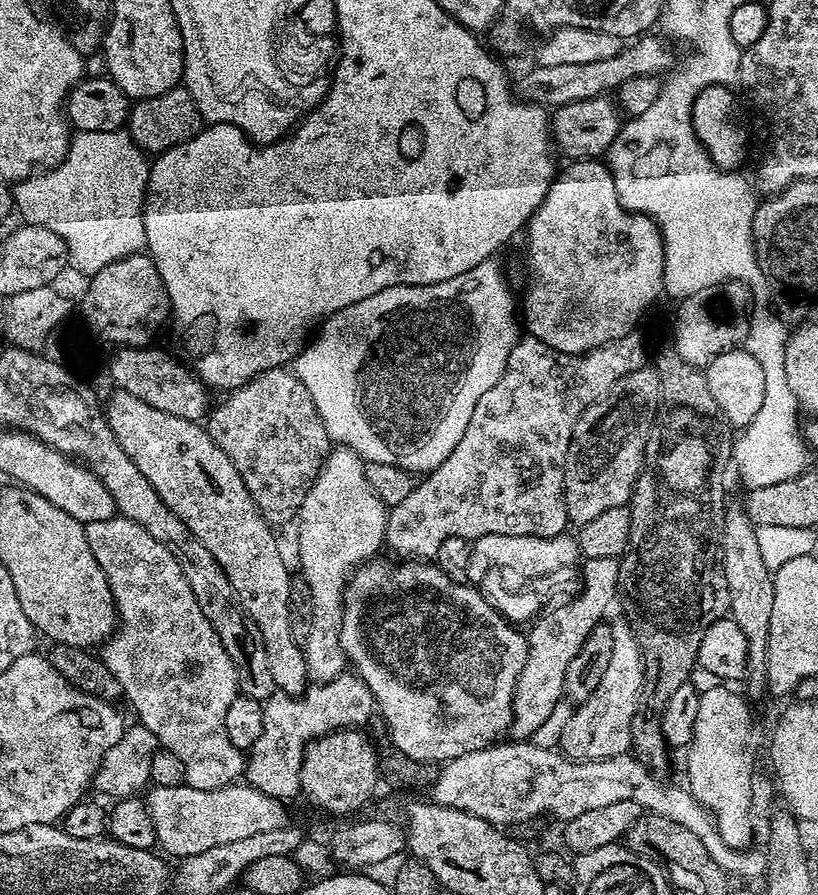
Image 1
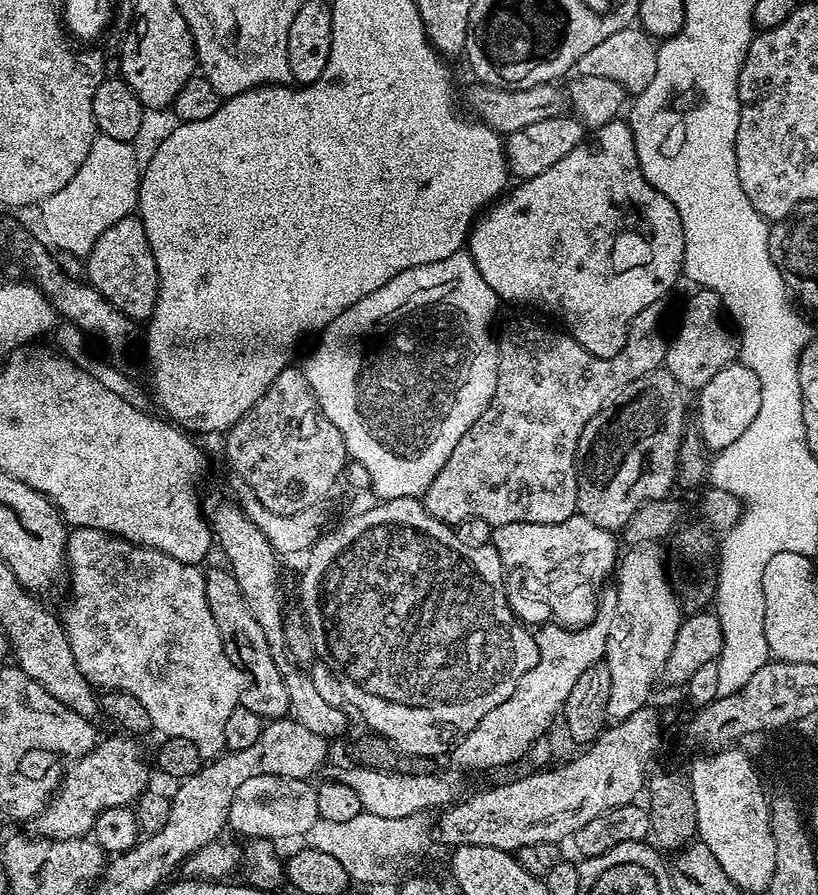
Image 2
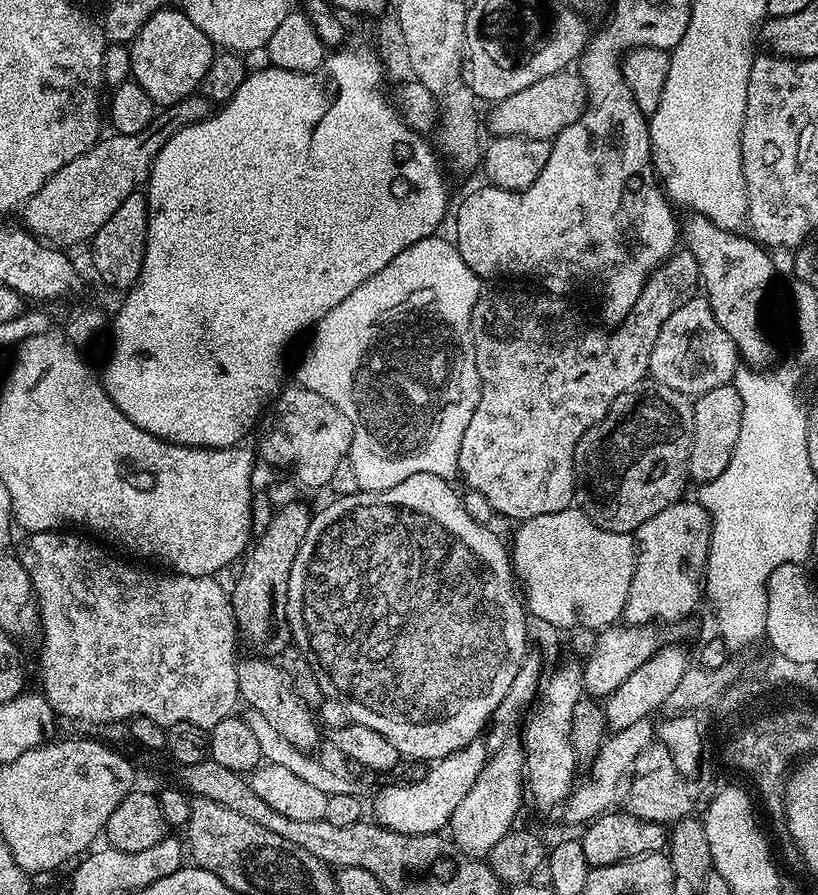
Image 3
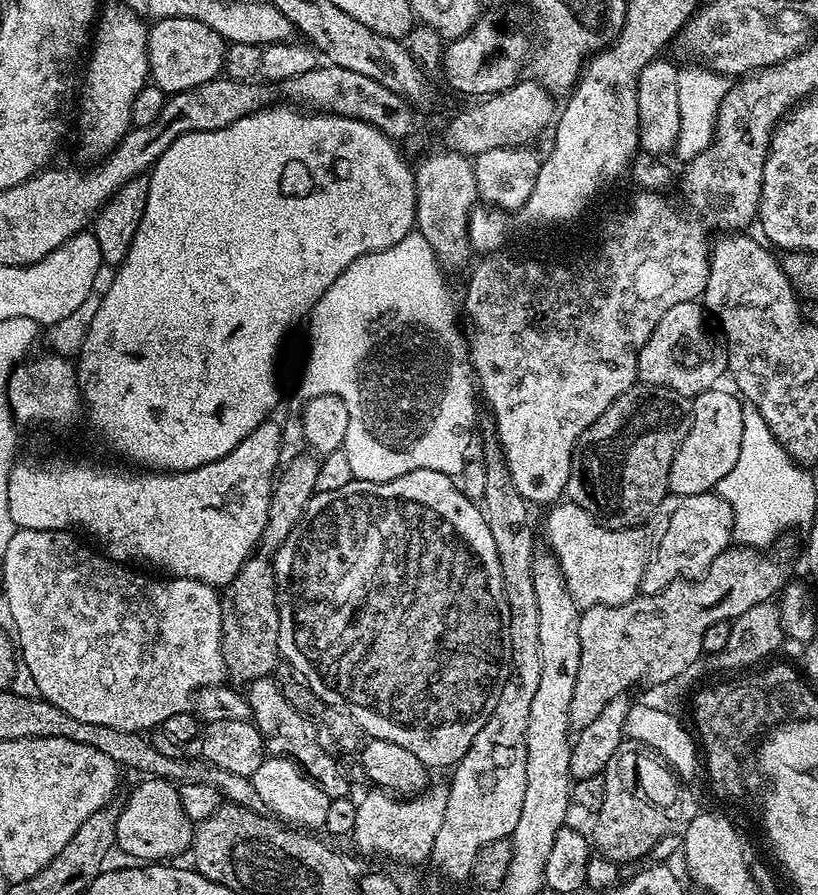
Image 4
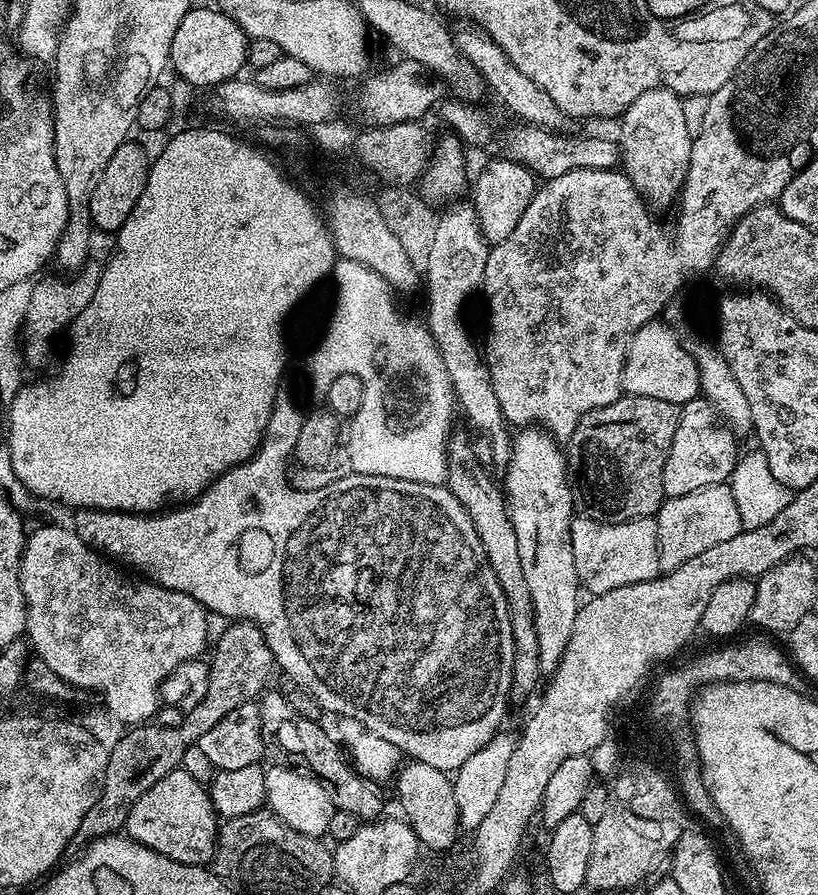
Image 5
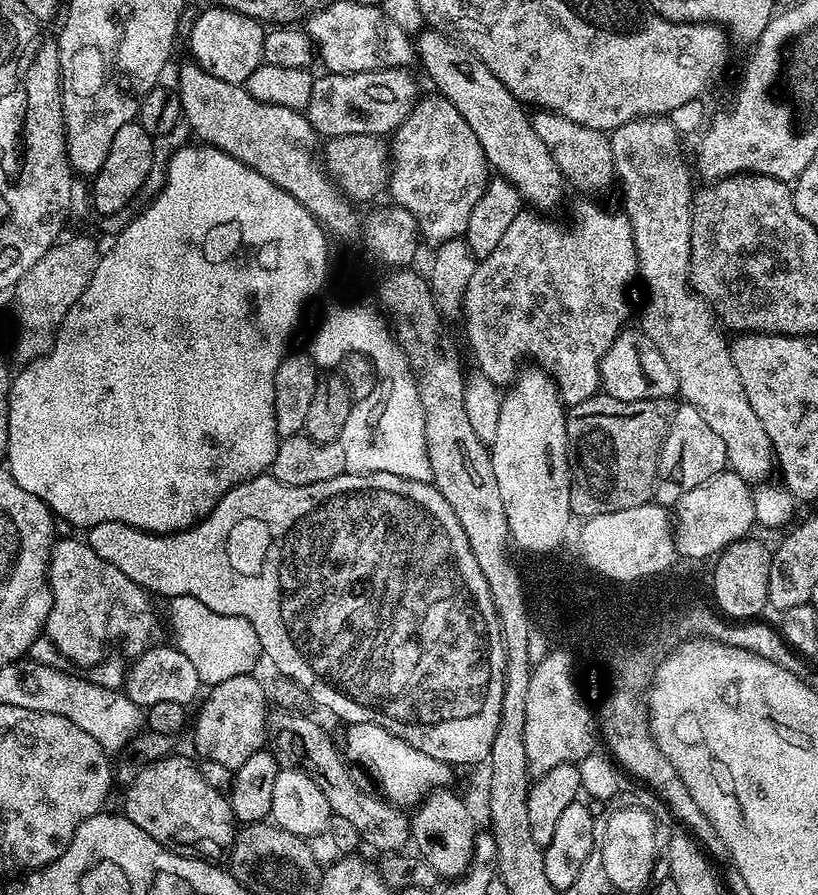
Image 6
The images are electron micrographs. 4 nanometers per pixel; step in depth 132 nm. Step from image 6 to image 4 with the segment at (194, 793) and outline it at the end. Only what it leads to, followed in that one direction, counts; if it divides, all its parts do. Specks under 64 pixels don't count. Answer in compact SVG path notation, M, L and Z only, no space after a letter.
M144 778L141 784L128 796L128 801L123 801L118 822L116 823L116 848L124 851L126 855L133 856L136 862L168 862L179 852L187 853L192 846L192 834L194 822L182 810L179 787L170 780L158 780L155 778Z

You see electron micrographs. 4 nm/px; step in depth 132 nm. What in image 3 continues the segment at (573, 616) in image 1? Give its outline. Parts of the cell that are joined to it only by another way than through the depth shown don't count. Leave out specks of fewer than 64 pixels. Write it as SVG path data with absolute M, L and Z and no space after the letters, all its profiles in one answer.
M483 739L475 740L462 750L435 761L420 780L400 784L397 788L382 789L372 804L376 811L375 823L398 834L415 836L431 836L447 829L451 825L454 810L458 810L458 802L470 794L470 786L478 782L478 774L482 774L482 766L486 766L490 748L484 743Z

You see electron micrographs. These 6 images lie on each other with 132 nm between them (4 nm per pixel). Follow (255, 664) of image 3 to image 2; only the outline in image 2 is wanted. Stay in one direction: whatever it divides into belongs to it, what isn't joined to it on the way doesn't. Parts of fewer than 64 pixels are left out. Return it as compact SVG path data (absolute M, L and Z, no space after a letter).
M227 567L207 569L204 572L204 581L210 614L214 614L214 622L218 622L226 654L230 662L234 662L234 666L238 666L244 673L240 707L254 710L254 714L262 718L287 717L290 697L286 694L286 682L282 682L280 667L274 662L274 654L270 654L270 642L266 642L262 626L254 622L254 614L250 614L250 606L246 606L246 598L234 574Z

